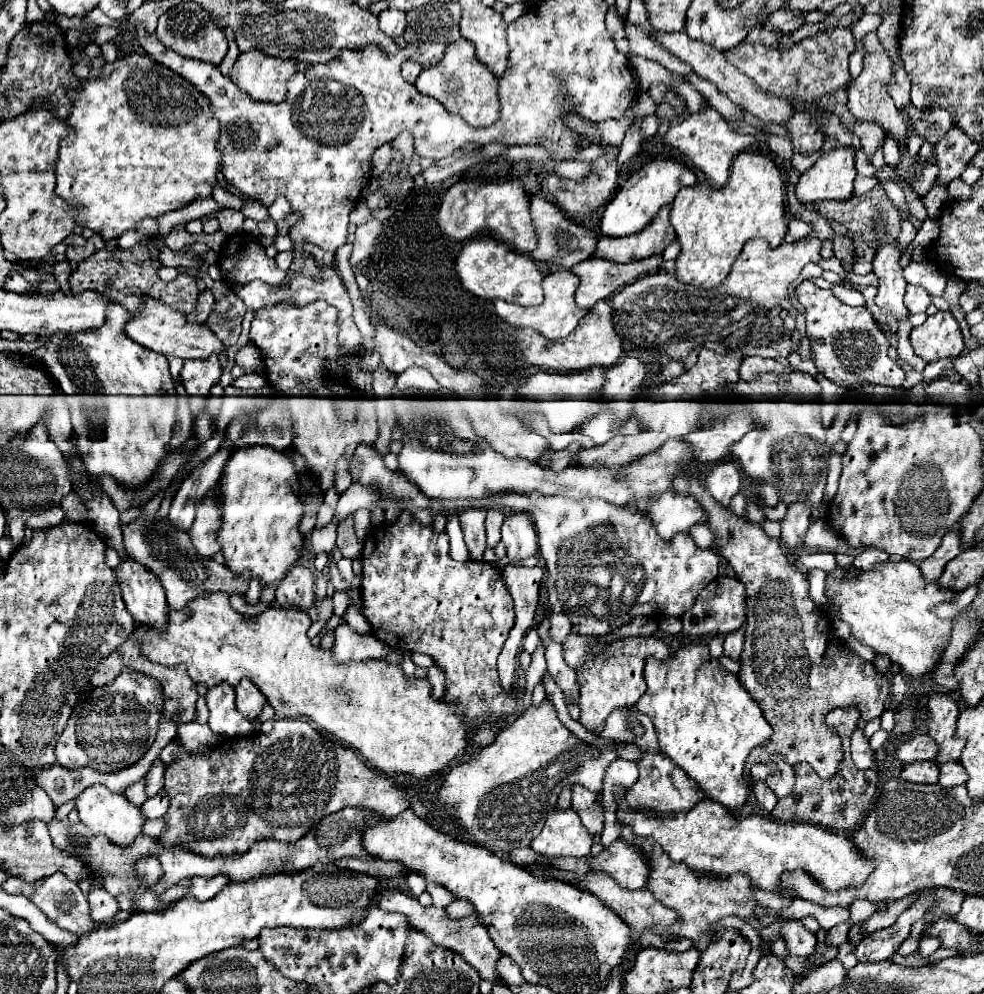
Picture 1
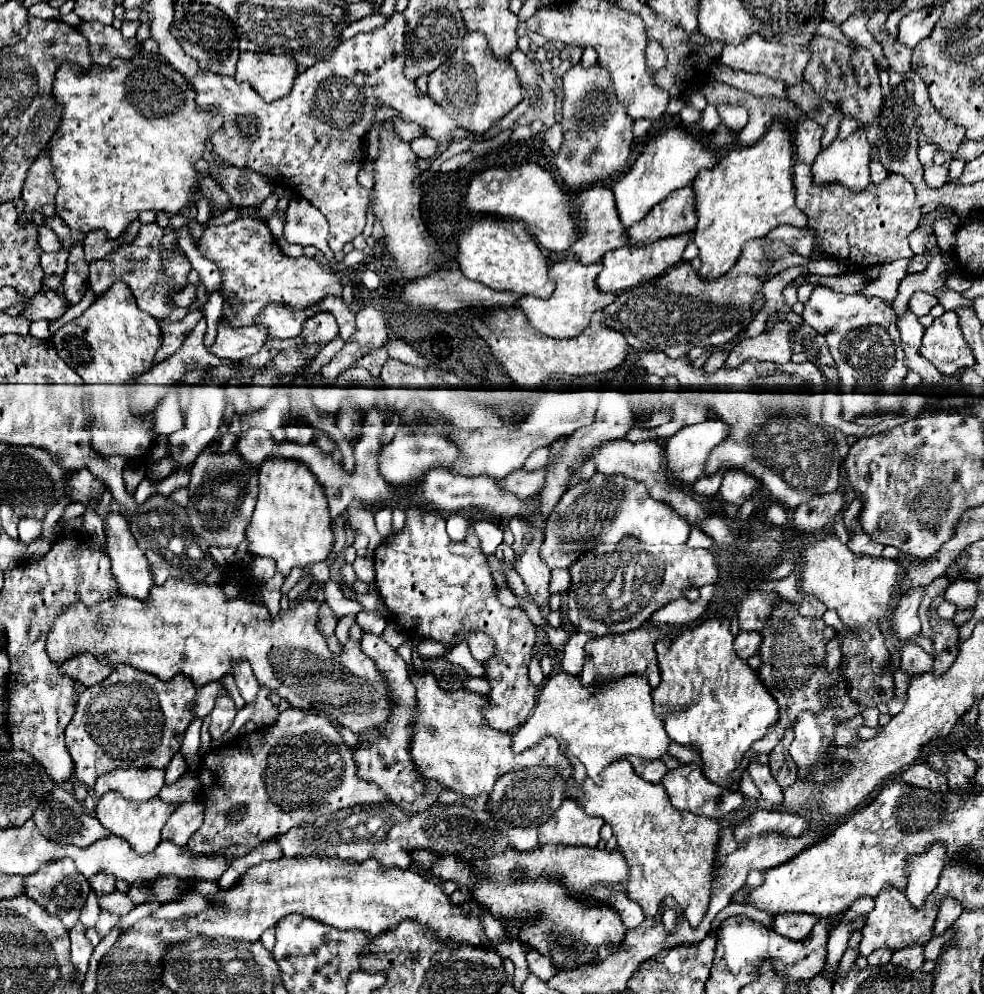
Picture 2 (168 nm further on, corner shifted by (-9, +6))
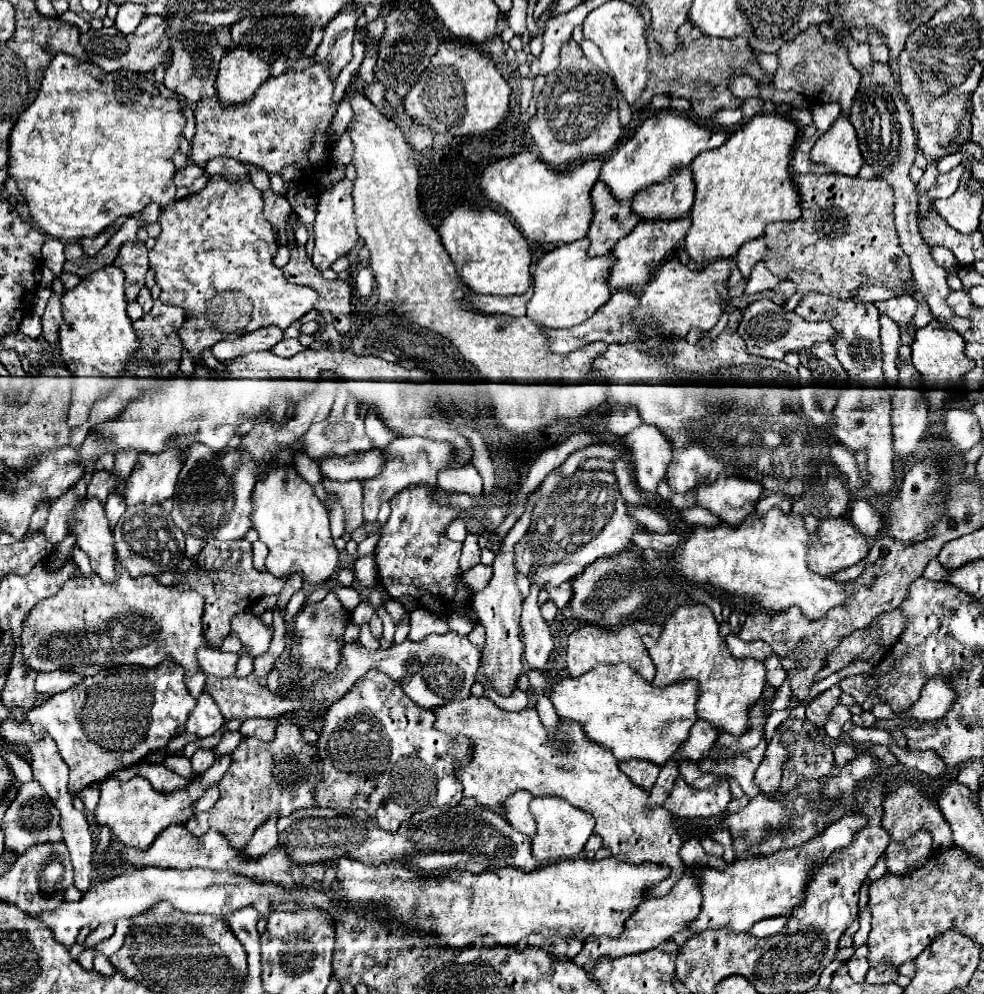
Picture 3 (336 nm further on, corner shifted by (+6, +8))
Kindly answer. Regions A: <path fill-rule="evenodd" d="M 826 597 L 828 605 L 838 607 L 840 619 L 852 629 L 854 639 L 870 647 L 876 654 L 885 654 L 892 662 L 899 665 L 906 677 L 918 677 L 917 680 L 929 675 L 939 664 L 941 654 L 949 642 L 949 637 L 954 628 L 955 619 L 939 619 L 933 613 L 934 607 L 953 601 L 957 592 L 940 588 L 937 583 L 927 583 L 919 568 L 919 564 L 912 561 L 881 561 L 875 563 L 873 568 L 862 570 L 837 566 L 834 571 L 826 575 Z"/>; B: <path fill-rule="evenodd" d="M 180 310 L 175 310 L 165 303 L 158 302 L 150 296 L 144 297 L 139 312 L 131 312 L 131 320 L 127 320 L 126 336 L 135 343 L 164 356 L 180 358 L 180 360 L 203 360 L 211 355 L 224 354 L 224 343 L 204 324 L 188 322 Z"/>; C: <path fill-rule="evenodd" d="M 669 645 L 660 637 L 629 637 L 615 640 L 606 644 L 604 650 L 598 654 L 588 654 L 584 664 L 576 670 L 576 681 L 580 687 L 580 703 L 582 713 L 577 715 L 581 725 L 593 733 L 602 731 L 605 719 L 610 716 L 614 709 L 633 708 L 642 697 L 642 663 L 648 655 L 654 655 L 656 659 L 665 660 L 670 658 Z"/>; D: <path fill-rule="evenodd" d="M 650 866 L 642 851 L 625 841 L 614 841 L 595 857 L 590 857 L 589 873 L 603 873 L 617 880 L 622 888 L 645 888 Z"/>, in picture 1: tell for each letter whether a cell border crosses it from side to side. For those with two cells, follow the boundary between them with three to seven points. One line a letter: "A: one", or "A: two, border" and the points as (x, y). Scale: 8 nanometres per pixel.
A: one
B: one
C: one
D: one

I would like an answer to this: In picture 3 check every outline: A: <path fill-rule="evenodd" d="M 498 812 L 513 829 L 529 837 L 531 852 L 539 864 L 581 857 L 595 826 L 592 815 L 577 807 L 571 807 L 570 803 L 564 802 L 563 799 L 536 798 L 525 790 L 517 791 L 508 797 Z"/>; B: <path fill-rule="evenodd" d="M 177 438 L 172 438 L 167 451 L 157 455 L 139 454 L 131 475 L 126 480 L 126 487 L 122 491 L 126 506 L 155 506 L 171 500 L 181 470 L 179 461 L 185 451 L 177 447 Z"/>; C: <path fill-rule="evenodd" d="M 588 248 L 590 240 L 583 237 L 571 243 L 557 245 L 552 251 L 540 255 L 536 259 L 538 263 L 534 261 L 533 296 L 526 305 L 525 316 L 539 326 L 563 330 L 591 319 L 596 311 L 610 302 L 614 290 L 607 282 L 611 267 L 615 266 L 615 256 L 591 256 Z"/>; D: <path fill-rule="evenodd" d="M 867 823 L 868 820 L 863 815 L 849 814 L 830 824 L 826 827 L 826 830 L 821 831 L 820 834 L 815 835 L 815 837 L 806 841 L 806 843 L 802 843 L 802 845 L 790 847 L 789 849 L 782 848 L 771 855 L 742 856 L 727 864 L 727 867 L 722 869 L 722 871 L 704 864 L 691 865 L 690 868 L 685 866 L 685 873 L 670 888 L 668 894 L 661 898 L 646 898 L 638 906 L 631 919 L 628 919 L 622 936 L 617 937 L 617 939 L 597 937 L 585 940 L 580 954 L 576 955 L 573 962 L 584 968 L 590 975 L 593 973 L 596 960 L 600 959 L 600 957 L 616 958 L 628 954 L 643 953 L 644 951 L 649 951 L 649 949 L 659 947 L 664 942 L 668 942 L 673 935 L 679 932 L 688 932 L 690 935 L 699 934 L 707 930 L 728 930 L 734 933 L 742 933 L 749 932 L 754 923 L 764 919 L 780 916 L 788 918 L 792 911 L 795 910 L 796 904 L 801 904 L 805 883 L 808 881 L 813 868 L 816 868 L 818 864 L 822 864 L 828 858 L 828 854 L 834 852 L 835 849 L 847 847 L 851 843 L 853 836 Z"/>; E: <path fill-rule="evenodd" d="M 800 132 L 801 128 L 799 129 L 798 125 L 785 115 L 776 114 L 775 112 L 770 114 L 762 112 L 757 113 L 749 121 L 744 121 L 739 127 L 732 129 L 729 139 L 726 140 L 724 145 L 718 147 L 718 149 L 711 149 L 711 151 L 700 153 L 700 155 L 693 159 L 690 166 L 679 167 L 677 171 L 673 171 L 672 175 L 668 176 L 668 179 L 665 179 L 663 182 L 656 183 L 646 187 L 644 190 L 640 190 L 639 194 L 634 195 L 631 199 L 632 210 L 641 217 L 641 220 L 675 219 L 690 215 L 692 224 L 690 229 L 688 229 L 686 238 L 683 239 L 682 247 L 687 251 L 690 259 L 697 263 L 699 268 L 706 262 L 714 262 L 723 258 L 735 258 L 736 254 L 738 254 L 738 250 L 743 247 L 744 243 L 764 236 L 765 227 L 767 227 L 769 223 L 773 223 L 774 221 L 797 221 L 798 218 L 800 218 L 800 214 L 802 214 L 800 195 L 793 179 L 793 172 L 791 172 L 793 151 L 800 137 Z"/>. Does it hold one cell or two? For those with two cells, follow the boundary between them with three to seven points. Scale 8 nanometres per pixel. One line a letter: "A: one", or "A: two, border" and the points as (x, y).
A: two, border (534, 797), (528, 803), (529, 810), (536, 824), (535, 835), (530, 841)
B: one
C: one
D: two, border (685, 870), (688, 869), (696, 877), (701, 899), (699, 912), (687, 925), (688, 931)
E: two, border (690, 166), (694, 182), (694, 199), (690, 214)

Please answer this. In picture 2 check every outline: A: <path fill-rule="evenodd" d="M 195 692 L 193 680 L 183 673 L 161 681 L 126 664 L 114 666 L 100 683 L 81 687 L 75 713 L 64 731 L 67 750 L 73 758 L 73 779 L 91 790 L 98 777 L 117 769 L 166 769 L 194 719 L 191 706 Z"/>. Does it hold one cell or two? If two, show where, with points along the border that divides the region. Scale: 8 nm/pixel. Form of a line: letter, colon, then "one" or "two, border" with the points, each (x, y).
A: one

